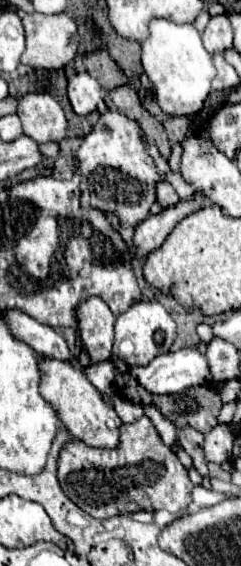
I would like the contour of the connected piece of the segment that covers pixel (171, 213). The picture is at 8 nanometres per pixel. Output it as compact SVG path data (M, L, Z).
M197 195L193 201L179 201L179 205L171 209L163 209L159 215L149 215L143 223L137 225L133 245L135 245L135 255L139 259L147 257L151 251L159 249L167 235L173 231L173 227L187 217L189 213L197 211L199 207L211 205L211 201L203 195Z

